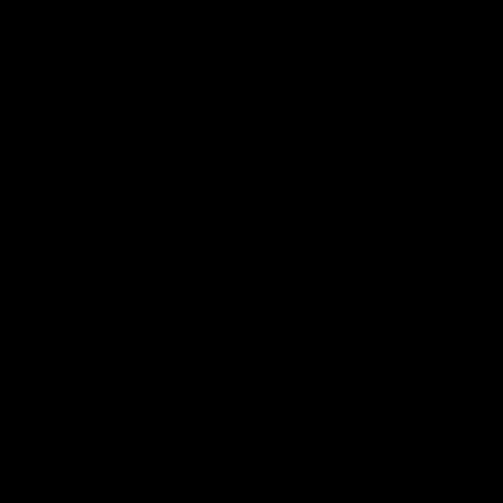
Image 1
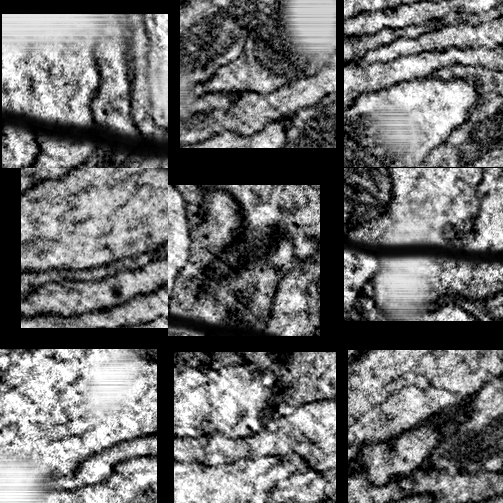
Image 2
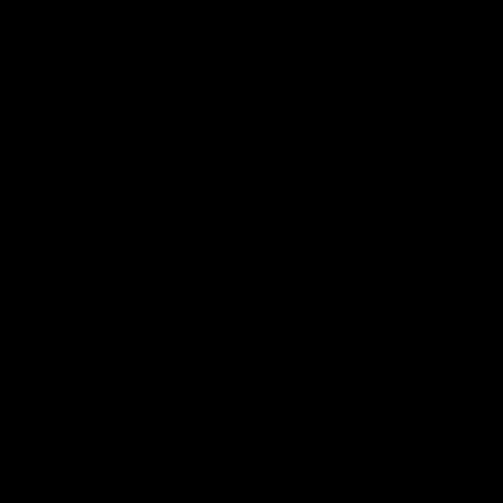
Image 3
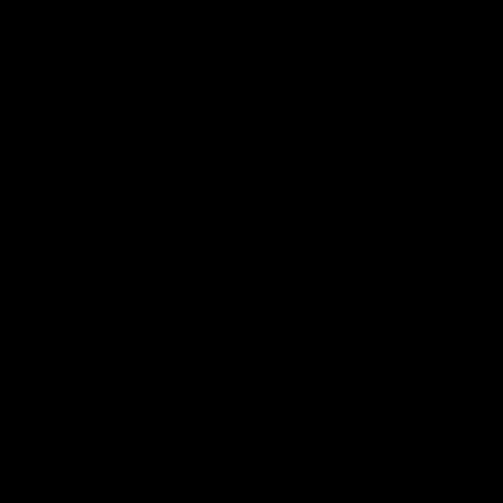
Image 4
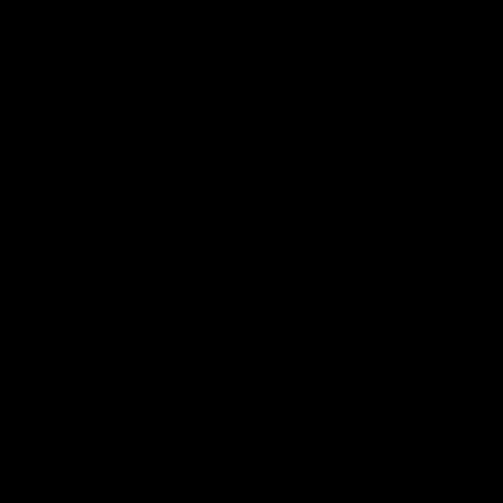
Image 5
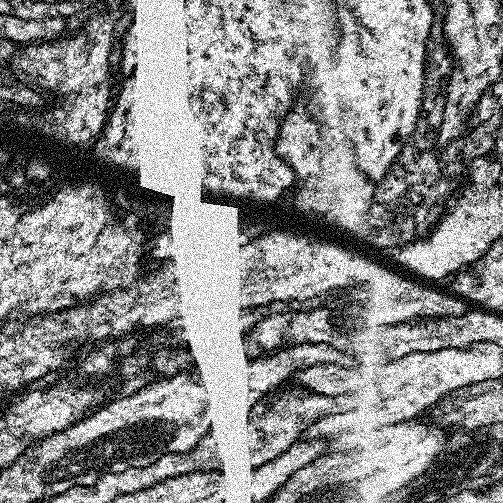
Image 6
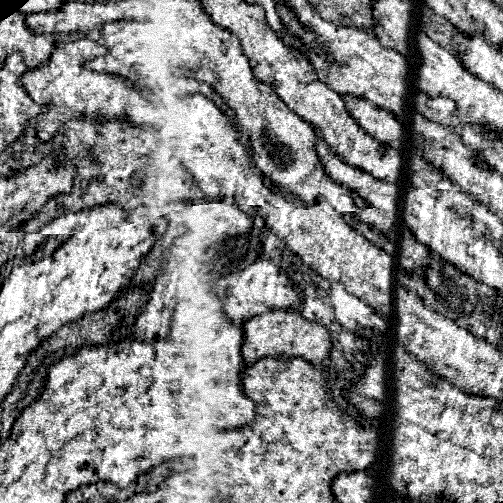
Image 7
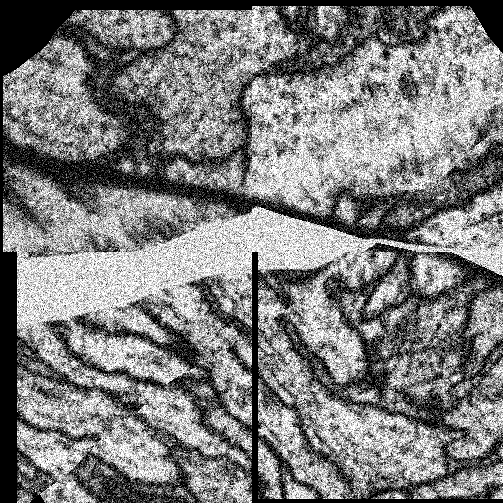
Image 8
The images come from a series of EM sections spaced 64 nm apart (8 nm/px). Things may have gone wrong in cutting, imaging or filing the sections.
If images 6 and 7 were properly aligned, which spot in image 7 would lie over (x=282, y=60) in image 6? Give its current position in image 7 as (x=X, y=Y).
(x=97, y=373)

